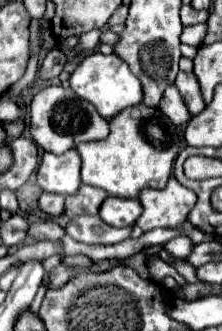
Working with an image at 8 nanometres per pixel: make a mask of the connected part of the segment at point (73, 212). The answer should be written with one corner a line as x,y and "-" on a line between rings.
83,184
77,194
65,198
65,216
73,220
75,216
81,216
81,214
97,214
105,198
107,198
107,192
103,192
101,188

